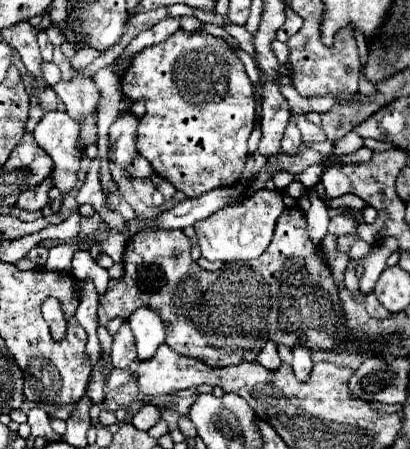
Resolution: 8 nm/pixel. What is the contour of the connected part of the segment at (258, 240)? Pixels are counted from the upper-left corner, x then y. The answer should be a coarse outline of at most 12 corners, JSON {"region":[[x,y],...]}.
{"region":[[258,190],[194,224],[206,260],[252,260],[284,210]]}

